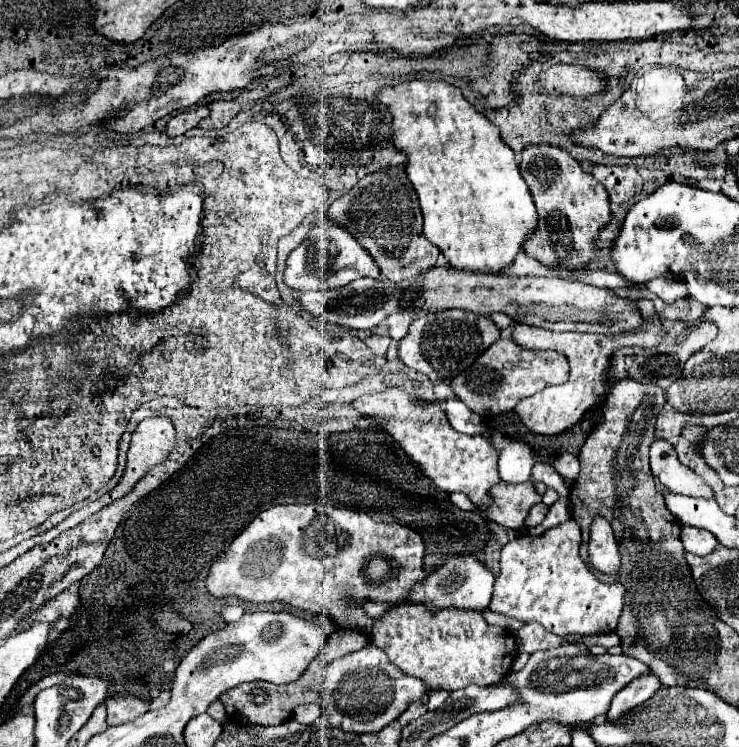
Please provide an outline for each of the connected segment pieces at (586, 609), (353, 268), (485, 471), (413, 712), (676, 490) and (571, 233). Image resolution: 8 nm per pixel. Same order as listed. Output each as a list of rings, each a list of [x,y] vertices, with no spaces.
[[[566,520],[564,524],[558,524],[550,530],[546,530],[538,538],[530,536],[520,536],[510,540],[502,548],[502,558],[500,558],[500,576],[496,578],[494,584],[494,596],[492,596],[492,612],[500,612],[504,616],[516,618],[520,622],[538,622],[546,630],[566,636],[572,632],[578,634],[602,634],[602,632],[612,632],[618,624],[622,606],[624,606],[624,584],[614,582],[614,584],[604,584],[596,580],[596,576],[590,572],[590,568],[582,562],[578,556],[580,548],[580,526],[576,520]]]
[[[338,226],[328,228],[322,232],[318,242],[302,242],[298,248],[294,248],[286,260],[284,270],[284,284],[298,292],[310,292],[310,290],[336,290],[342,288],[358,278],[378,278],[380,270],[376,268],[374,260],[360,248],[360,242],[354,240],[348,232],[344,232]]]
[[[386,388],[376,400],[380,416],[396,416],[386,432],[404,448],[404,452],[434,480],[444,492],[464,492],[470,500],[484,506],[488,504],[488,488],[500,482],[496,450],[486,436],[468,436],[450,428],[450,422],[438,404],[412,402],[402,388]]]
[[[424,696],[424,698],[420,698],[420,700],[416,700],[416,702],[412,702],[408,708],[406,708],[406,712],[400,716],[400,724],[402,726],[406,726],[406,724],[410,724],[410,720],[416,720],[416,718],[420,718],[428,708],[426,708],[426,704],[428,704],[428,698]]]
[[[654,440],[649,450],[649,461],[652,474],[672,494],[706,498],[706,500],[714,498],[712,488],[700,476],[696,476],[690,468],[678,462],[674,446],[668,440]]]
[[[528,146],[522,152],[520,174],[526,180],[534,204],[538,208],[540,224],[536,232],[524,244],[524,252],[540,262],[542,266],[588,266],[598,258],[596,254],[596,234],[610,224],[610,200],[606,188],[594,180],[592,174],[584,172],[584,168],[562,148],[556,146]]]

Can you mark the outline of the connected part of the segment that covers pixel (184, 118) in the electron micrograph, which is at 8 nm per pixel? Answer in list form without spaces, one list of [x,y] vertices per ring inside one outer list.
[[[198,106],[194,110],[188,110],[188,112],[182,112],[182,114],[174,116],[174,118],[170,118],[168,124],[166,124],[168,138],[176,138],[176,136],[186,134],[190,128],[196,128],[200,124],[200,120],[206,118],[208,114],[210,114],[208,106]]]

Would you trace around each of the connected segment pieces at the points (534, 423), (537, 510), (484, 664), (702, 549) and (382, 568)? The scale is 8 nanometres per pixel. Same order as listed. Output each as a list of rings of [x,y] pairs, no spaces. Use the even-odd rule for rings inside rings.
[[[638,300],[638,308],[640,308],[640,312],[644,312],[644,320],[648,320],[650,324],[640,328],[640,332],[618,334],[618,336],[580,334],[580,332],[566,332],[564,334],[564,332],[548,332],[542,328],[532,328],[532,326],[524,326],[524,324],[514,324],[512,338],[516,342],[520,342],[524,348],[536,348],[536,350],[552,348],[552,350],[562,352],[570,362],[570,378],[566,384],[544,388],[540,392],[536,392],[532,398],[520,400],[520,404],[516,406],[516,412],[528,430],[538,432],[538,434],[546,434],[546,436],[554,436],[554,434],[560,434],[566,428],[574,426],[584,416],[584,412],[590,410],[598,402],[592,386],[606,386],[608,364],[610,364],[610,358],[612,358],[612,352],[616,346],[650,348],[662,340],[662,336],[666,334],[666,328],[660,322],[660,332],[656,332],[656,320],[652,320],[652,316],[656,314],[654,304],[648,300]]]
[[[538,502],[538,504],[534,504],[532,508],[530,508],[530,514],[526,516],[526,520],[524,520],[524,528],[534,528],[534,526],[538,526],[542,520],[544,520],[544,514],[548,512],[548,506],[544,506],[542,502]]]
[[[404,606],[396,612],[388,612],[380,624],[372,626],[370,640],[384,648],[394,666],[410,676],[420,678],[428,690],[454,692],[468,684],[496,684],[510,670],[518,654],[516,638],[500,628],[490,626],[482,616],[474,612],[444,610],[430,614],[426,608]]]
[[[684,526],[680,540],[684,544],[684,550],[696,554],[696,556],[708,556],[708,552],[712,552],[712,546],[718,544],[718,540],[706,532],[706,530],[698,530],[692,526]]]
[[[380,556],[372,558],[368,564],[368,578],[370,580],[384,580],[384,572],[388,572],[386,560],[380,560]]]

